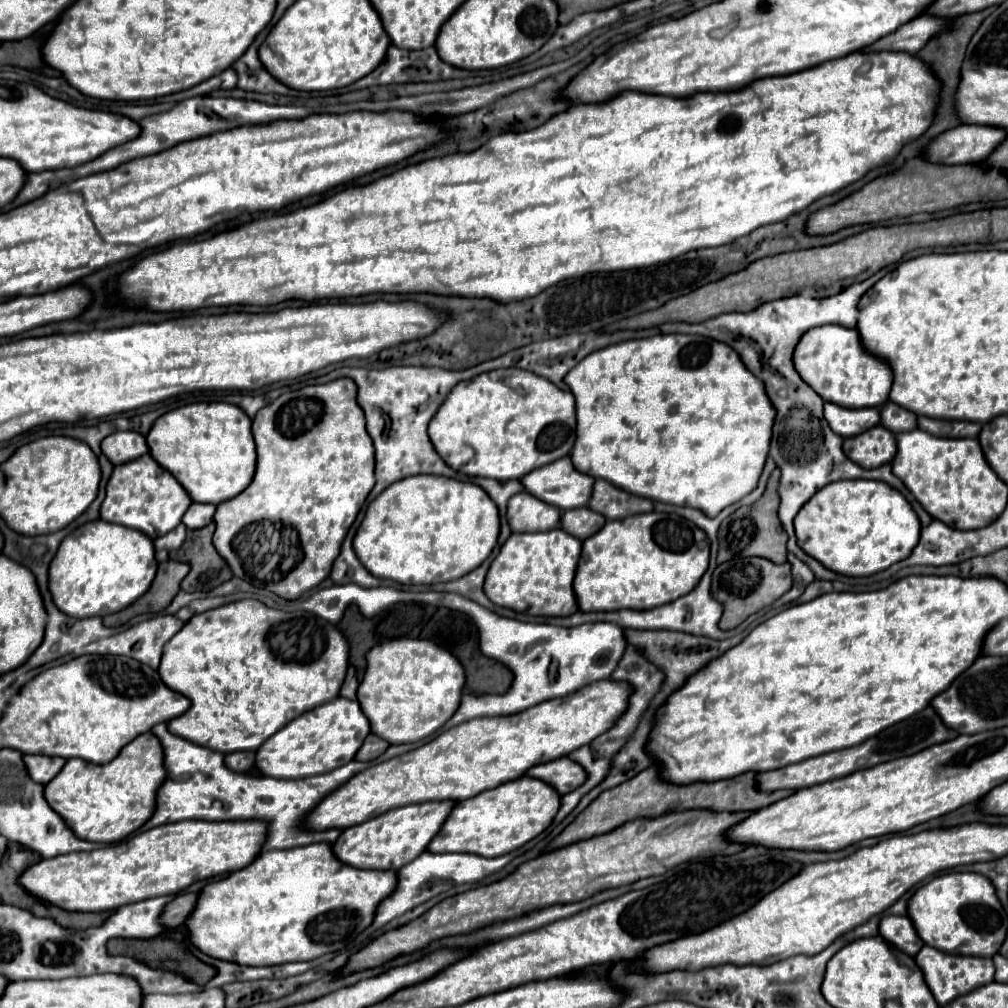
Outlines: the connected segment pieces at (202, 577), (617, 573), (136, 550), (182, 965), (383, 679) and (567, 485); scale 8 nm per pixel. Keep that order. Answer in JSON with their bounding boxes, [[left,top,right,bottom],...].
[[181,523,233,593],[573,511,709,611],[49,519,155,617],[107,931,215,985],[357,639,465,745],[521,457,595,511]]

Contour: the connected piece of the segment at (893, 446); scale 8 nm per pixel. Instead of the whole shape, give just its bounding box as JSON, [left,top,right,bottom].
[843,425,897,469]

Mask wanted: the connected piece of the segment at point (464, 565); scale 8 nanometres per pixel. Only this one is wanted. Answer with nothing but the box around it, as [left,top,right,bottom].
[353,475,499,585]

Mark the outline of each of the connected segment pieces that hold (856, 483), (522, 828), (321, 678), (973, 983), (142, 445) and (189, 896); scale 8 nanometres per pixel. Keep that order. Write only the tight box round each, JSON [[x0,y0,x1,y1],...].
[[795,479,921,577],[429,777,561,857],[159,599,349,753],[915,945,995,1007],[101,431,149,465],[163,893,199,929]]

